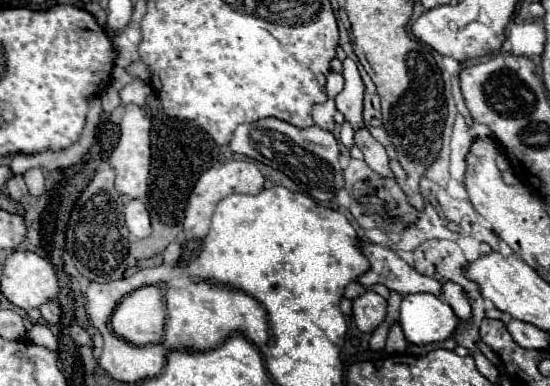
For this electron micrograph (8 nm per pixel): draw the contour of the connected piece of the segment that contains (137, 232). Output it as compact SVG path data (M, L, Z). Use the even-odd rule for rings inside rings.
M130 200L126 204L124 216L126 216L126 226L128 226L132 236L136 236L136 238L150 236L150 232L152 232L150 216L148 216L148 212L140 200Z

